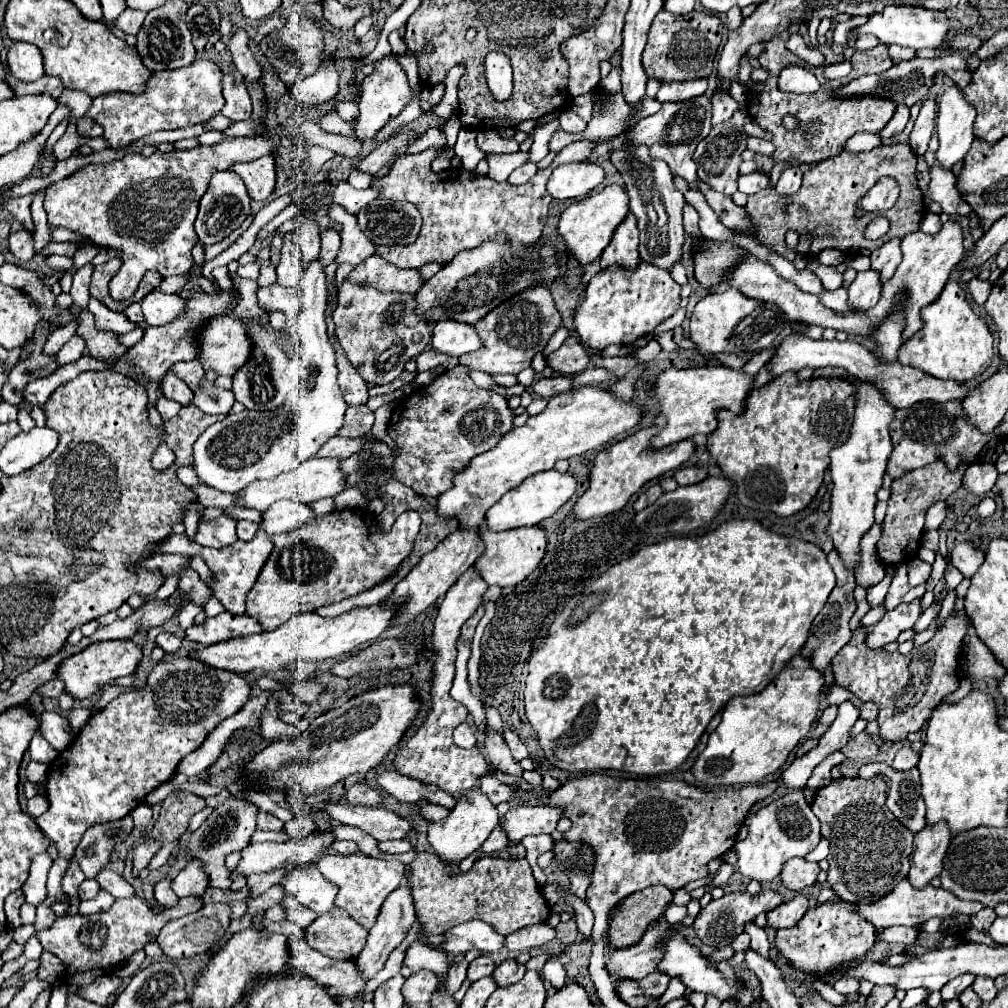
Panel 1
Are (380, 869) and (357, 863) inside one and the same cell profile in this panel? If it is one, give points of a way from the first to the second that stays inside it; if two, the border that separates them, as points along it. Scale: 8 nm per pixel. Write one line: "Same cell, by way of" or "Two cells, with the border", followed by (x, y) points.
Same cell, by way of (371, 862)

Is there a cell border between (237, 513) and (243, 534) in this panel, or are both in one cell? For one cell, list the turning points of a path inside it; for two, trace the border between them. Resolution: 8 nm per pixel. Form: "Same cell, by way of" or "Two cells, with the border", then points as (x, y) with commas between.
Two cells, with the border (237, 522), (238, 520), (250, 520), (251, 522), (255, 522), (255, 524), (258, 524), (259, 529)

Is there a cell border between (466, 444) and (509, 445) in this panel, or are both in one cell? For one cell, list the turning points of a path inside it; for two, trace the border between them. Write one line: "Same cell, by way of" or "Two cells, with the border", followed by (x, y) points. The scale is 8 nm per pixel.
Two cells, with the border (436, 498), (453, 486), (452, 480), (456, 472), (463, 470), (472, 461), (472, 458), (495, 448), (498, 442), (513, 427)

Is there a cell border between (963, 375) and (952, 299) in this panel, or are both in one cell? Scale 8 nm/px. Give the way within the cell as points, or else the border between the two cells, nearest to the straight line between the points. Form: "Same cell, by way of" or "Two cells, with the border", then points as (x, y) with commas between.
Same cell, by way of (960, 375)

